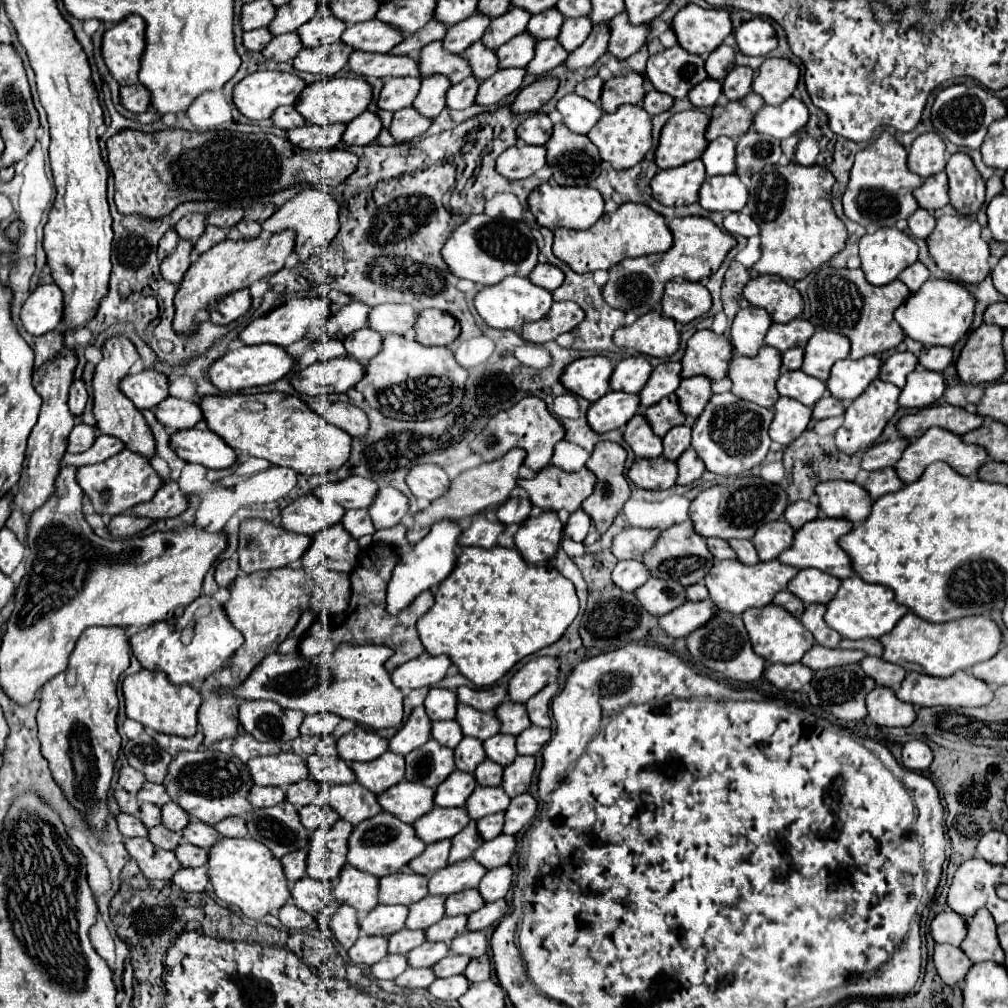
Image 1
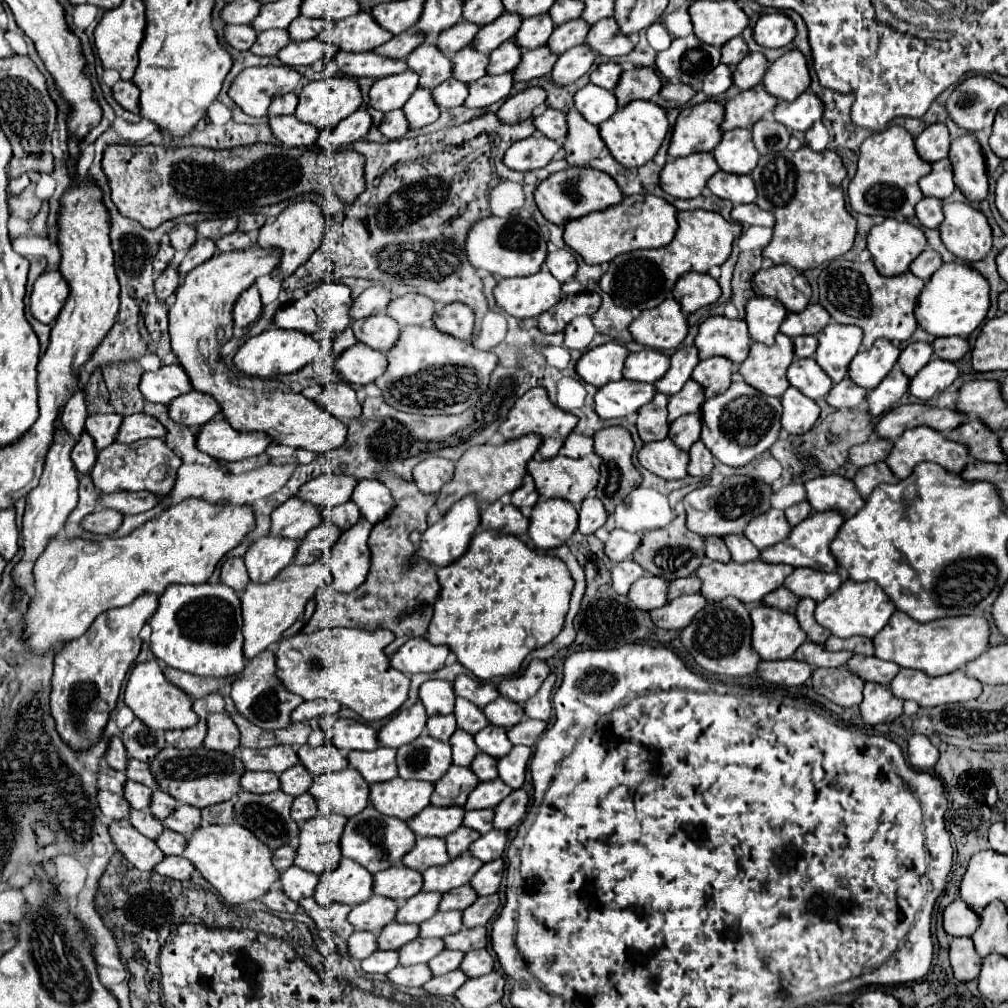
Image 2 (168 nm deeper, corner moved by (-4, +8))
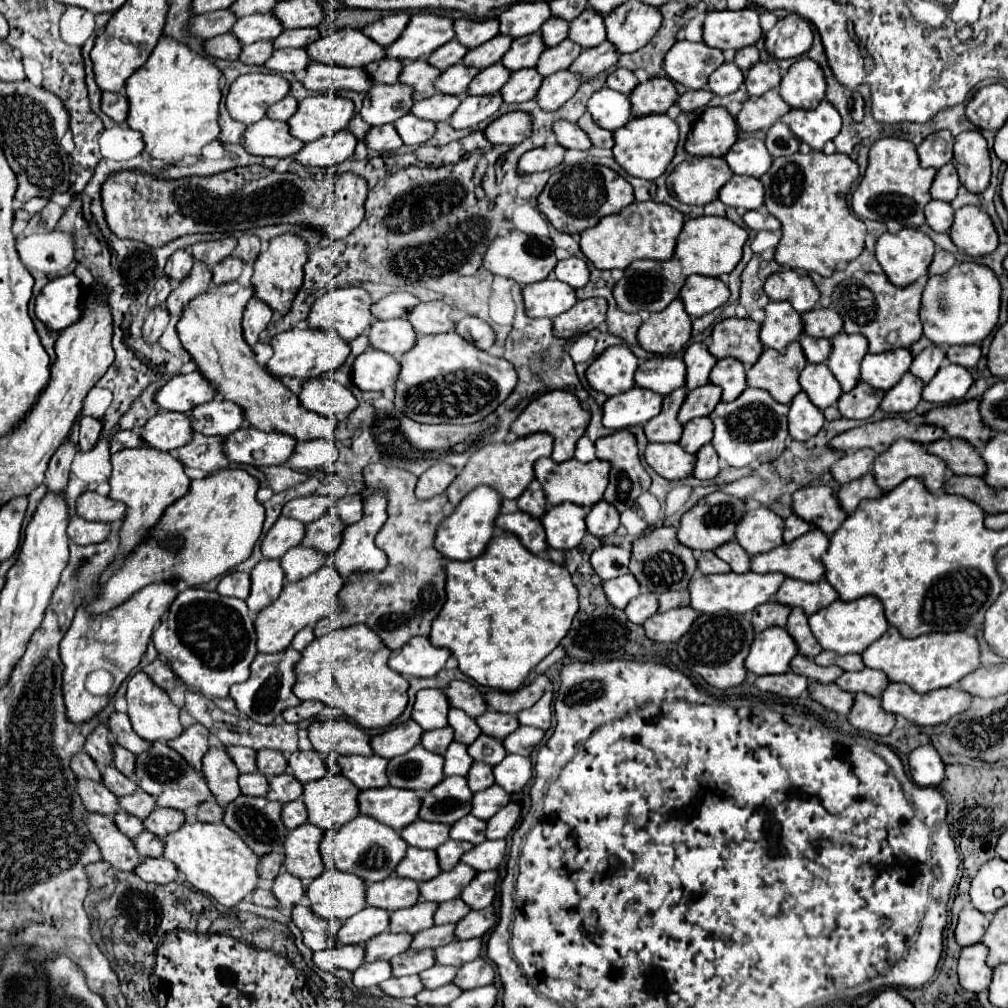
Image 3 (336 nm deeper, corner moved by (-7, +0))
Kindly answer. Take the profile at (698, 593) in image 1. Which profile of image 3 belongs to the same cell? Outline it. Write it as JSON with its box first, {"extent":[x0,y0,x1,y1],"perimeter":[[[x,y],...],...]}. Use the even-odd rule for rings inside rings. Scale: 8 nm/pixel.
{"extent":[658,591,690,611],"perimeter":[[[666,591],[660,595],[660,609],[658,611],[670,611],[674,607],[690,605],[690,593],[688,591]]]}

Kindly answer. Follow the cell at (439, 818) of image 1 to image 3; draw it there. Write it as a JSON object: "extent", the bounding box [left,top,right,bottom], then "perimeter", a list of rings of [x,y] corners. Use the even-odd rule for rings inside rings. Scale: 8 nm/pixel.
{"extent":[400,819,450,849],"perimeter":[[[418,819],[418,821],[410,823],[408,827],[404,827],[400,833],[402,833],[404,841],[412,847],[438,849],[442,843],[446,843],[450,839],[450,825]]]}

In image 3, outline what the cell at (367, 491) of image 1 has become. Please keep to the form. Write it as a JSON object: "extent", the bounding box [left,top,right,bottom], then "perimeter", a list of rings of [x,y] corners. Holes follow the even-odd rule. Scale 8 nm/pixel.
{"extent":[282,495,336,523],"perimeter":[[[310,495],[310,497],[298,497],[292,499],[284,509],[282,515],[286,517],[294,517],[302,523],[310,523],[316,521],[318,517],[326,515],[336,503],[336,497],[328,497],[328,495]]]}

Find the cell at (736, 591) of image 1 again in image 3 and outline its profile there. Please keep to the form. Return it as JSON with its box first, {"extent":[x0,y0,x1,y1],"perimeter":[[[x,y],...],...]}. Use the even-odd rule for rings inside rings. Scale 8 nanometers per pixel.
{"extent":[690,571,786,613],"perimeter":[[[730,571],[730,573],[724,573],[724,575],[696,573],[690,579],[690,607],[694,607],[700,613],[716,613],[720,609],[726,609],[730,613],[750,613],[754,607],[758,607],[766,601],[772,601],[784,579],[786,577],[782,577],[782,573],[764,573],[764,575],[760,575],[760,573],[754,573],[754,571],[748,571],[748,573],[732,573]]]}

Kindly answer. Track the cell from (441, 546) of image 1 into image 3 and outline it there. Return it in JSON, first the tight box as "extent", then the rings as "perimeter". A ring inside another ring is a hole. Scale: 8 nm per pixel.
{"extent":[434,485,500,561],"perimeter":[[[480,485],[478,489],[470,491],[454,509],[454,513],[450,517],[446,517],[438,531],[436,531],[436,539],[434,539],[434,547],[436,551],[452,561],[468,561],[478,557],[488,541],[492,539],[494,533],[494,521],[500,513],[500,497],[498,493],[494,493],[494,489],[486,489],[486,485]]]}

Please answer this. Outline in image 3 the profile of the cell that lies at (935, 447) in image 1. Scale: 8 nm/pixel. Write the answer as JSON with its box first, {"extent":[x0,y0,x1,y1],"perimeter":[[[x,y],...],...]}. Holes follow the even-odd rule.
{"extent":[872,439,950,493],"perimeter":[[[908,439],[894,441],[892,447],[886,453],[878,455],[878,459],[874,461],[874,469],[872,471],[876,475],[878,485],[884,491],[892,491],[896,485],[900,485],[902,481],[906,481],[908,477],[920,477],[932,493],[942,493],[944,491],[944,483],[946,483],[946,477],[950,473],[944,459],[928,453],[928,449],[924,445],[914,443],[914,441],[908,441]]]}

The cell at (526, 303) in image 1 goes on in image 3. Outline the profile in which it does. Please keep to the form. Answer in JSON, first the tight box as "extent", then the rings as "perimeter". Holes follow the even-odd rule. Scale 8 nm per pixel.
{"extent":[522,279,576,319],"perimeter":[[[544,279],[532,285],[524,285],[522,299],[528,317],[554,319],[576,303],[576,293],[570,285],[558,279]]]}

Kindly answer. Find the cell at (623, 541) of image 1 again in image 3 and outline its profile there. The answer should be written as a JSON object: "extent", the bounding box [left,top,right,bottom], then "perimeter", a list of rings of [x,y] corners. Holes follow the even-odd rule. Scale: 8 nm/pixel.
{"extent":[590,545,632,581],"perimeter":[[[602,545],[600,549],[596,549],[592,553],[590,563],[592,563],[594,571],[606,581],[606,579],[626,575],[630,557],[632,557],[632,551],[628,551],[628,549],[622,549],[618,545]]]}

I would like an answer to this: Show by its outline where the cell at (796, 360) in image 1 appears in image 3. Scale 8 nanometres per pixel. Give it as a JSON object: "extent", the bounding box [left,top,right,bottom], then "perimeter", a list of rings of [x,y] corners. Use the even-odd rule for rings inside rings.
{"extent":[800,337,830,363],"perimeter":[[[800,337],[800,345],[804,349],[804,355],[810,363],[824,361],[826,355],[830,355],[830,341],[828,339],[814,339],[814,337]]]}

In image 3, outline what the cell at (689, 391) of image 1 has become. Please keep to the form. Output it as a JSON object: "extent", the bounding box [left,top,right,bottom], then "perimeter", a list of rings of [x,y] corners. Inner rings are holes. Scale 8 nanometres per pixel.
{"extent":[710,359,746,401],"perimeter":[[[720,359],[710,371],[710,383],[722,387],[722,401],[734,401],[746,389],[746,369],[738,359]]]}

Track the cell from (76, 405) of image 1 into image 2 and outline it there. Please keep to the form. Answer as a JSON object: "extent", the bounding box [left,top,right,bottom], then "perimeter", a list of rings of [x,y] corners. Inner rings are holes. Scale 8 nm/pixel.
{"extent":[61,391,87,441],"perimeter":[[[75,391],[71,401],[67,401],[63,413],[61,413],[61,427],[79,441],[79,435],[83,433],[83,421],[87,419],[87,403],[85,403],[85,393]]]}

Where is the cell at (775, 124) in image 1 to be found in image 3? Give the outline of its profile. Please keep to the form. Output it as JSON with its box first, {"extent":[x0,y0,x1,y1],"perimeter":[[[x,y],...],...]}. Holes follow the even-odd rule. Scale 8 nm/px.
{"extent":[780,99,842,151],"perimeter":[[[824,99],[816,109],[790,109],[784,117],[780,117],[780,123],[788,125],[792,133],[808,143],[812,149],[820,151],[826,141],[832,141],[842,125],[842,119],[838,111]]]}

